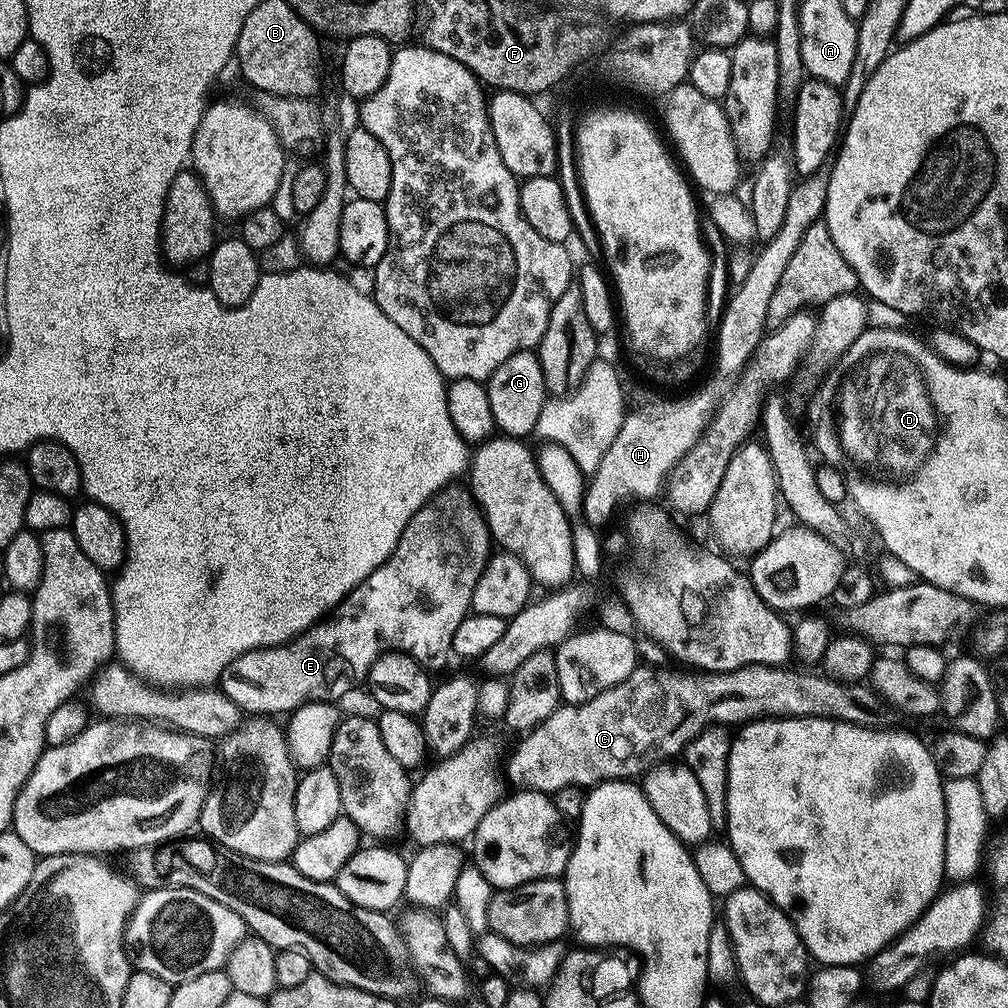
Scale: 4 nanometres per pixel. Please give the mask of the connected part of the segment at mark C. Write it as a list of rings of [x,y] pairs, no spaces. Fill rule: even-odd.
[[[755,664],[754,666],[746,666],[738,670],[730,670],[729,672],[702,672],[699,670],[685,670],[680,666],[672,666],[676,668],[644,668],[638,666],[629,674],[622,682],[618,682],[618,686],[614,686],[610,690],[606,690],[602,694],[598,694],[594,698],[590,698],[585,704],[566,704],[561,703],[559,708],[554,710],[554,714],[550,714],[550,718],[546,718],[543,724],[537,724],[523,737],[524,740],[515,750],[510,760],[510,774],[516,782],[515,787],[520,790],[530,792],[546,792],[555,794],[563,788],[573,788],[575,786],[595,786],[604,783],[605,780],[632,780],[633,778],[643,777],[649,768],[653,768],[655,764],[671,761],[673,758],[679,757],[684,751],[684,747],[694,738],[698,738],[698,734],[702,734],[706,729],[713,726],[743,726],[752,723],[753,720],[763,720],[765,718],[783,718],[785,716],[809,716],[810,718],[826,718],[827,720],[847,720],[850,724],[862,724],[872,726],[877,723],[876,720],[880,716],[880,708],[882,709],[882,701],[867,683],[858,684],[842,684],[836,680],[829,679],[828,676],[817,674],[812,670],[800,670],[804,672],[795,672],[792,666],[777,666],[774,664]]]

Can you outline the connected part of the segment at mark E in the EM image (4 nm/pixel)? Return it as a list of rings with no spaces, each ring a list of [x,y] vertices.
[[[446,487],[425,502],[414,518],[410,518],[406,530],[402,530],[402,538],[398,538],[398,546],[394,546],[390,558],[314,627],[288,641],[286,646],[255,648],[234,658],[220,676],[219,691],[226,693],[230,702],[240,707],[241,713],[276,718],[279,712],[290,714],[304,704],[340,702],[347,692],[367,681],[372,664],[389,650],[407,652],[429,670],[442,667],[444,660],[440,655],[451,649],[454,630],[458,630],[458,625],[472,612],[474,586],[478,586],[478,578],[494,552],[488,523],[471,491],[467,487],[456,487]]]

